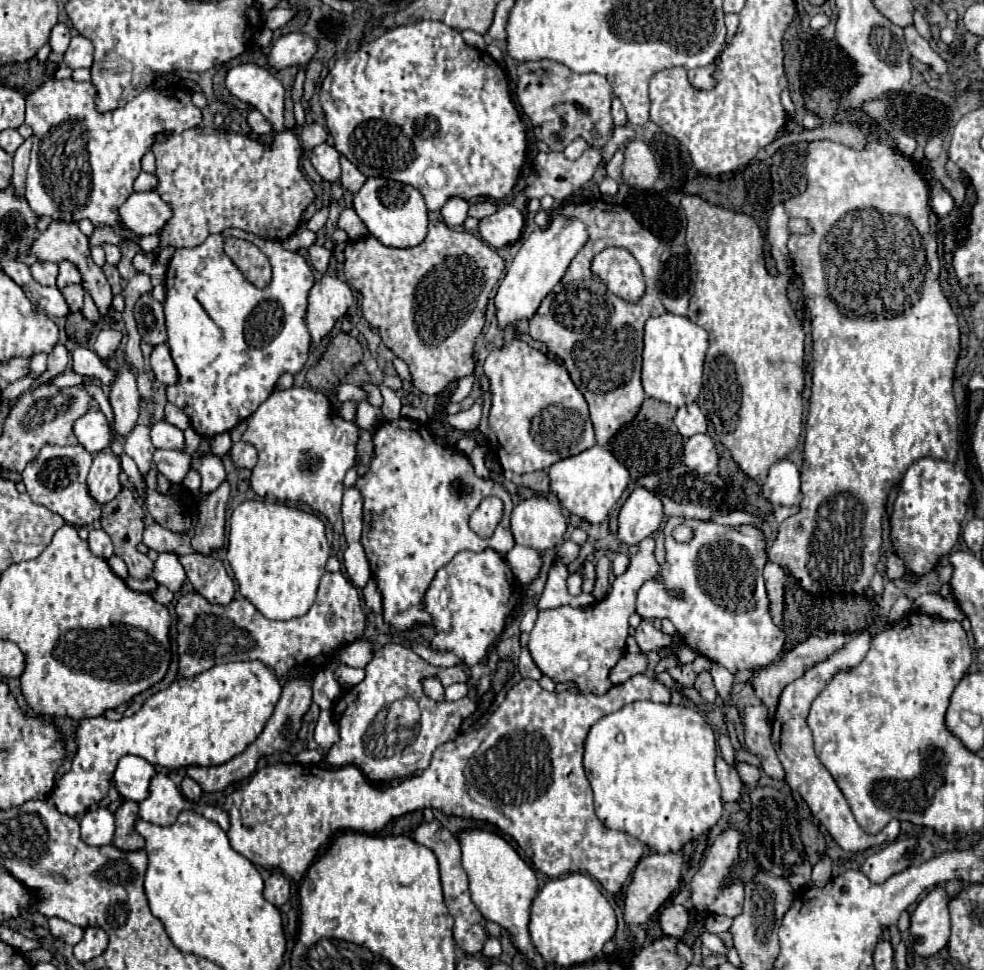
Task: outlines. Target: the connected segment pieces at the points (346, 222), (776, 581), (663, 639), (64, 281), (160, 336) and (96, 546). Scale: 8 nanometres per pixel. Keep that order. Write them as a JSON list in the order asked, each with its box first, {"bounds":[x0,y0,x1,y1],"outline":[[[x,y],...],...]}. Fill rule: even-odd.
[{"bounds":[339,209,369,241],"outline":[[[343,209],[339,219],[343,223],[343,231],[347,233],[349,241],[357,241],[369,235],[369,229],[365,227],[365,223],[359,219],[359,215],[353,209]]]},{"bounds":[765,563,785,627],"outline":[[[767,563],[765,571],[765,587],[767,587],[767,597],[769,597],[769,613],[771,619],[777,627],[783,625],[783,585],[785,585],[785,573],[779,565]]]},{"bounds":[635,619,673,653],"outline":[[[643,619],[643,621],[639,623],[639,627],[635,629],[635,639],[637,639],[637,645],[641,647],[643,653],[647,653],[647,651],[657,651],[657,649],[661,649],[661,647],[671,645],[671,641],[673,641],[671,637],[667,637],[665,633],[661,633],[659,629],[655,629],[653,623],[647,621],[647,619]]]},{"bounds":[57,261,81,289],"outline":[[[61,261],[59,263],[59,275],[57,275],[57,287],[63,289],[65,285],[71,285],[71,283],[81,283],[81,275],[73,263]]]},{"bounds":[135,293,167,347],"outline":[[[151,293],[141,295],[141,299],[135,303],[135,321],[141,341],[145,341],[147,345],[155,347],[167,341],[163,305],[155,301]]]},{"bounds":[87,529,113,559],"outline":[[[91,529],[89,531],[89,537],[87,537],[87,543],[89,543],[89,549],[97,557],[109,559],[113,555],[113,543],[111,543],[109,535],[103,529]]]}]

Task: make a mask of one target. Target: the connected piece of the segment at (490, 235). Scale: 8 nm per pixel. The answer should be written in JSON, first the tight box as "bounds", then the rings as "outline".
{"bounds":[479,205,523,247],"outline":[[[513,205],[499,207],[493,215],[479,219],[479,235],[493,247],[503,247],[519,239],[523,229],[523,215]]]}

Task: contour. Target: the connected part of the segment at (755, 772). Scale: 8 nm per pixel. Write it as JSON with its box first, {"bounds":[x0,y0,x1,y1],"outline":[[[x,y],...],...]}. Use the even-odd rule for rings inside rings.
{"bounds":[737,761,761,787],"outline":[[[737,761],[737,773],[743,779],[743,783],[749,785],[749,787],[755,785],[761,777],[761,771],[757,767],[753,767],[749,763],[743,763],[743,761]]]}

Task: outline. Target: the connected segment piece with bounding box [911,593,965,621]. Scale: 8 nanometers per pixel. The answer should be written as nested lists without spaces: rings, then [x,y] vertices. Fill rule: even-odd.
[[[925,593],[913,601],[911,611],[921,611],[925,615],[941,615],[943,619],[955,619],[963,621],[965,615],[959,611],[959,607],[953,607],[951,599],[943,599],[935,593]]]

